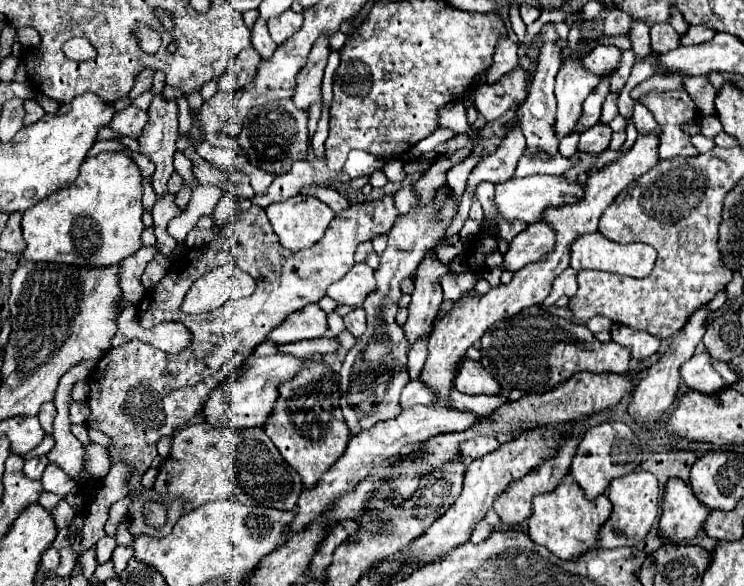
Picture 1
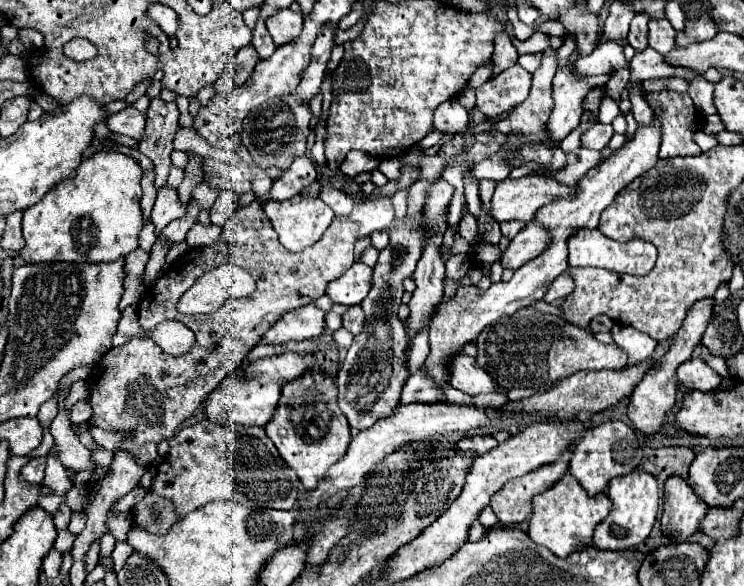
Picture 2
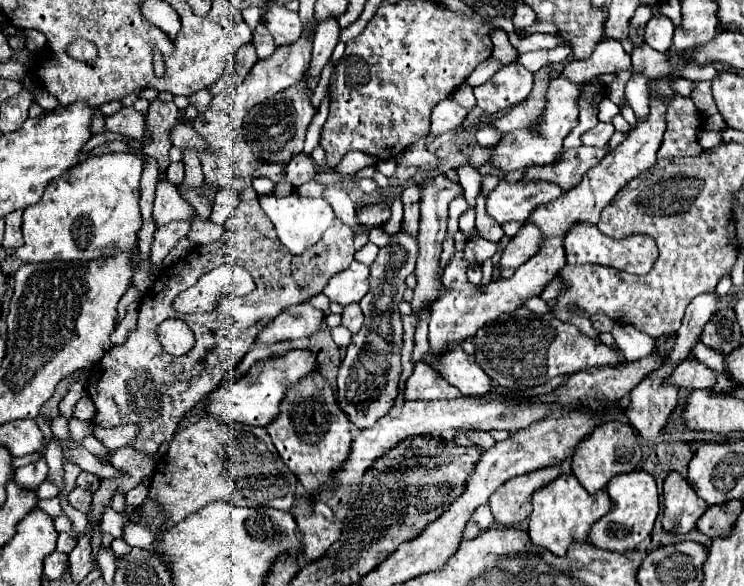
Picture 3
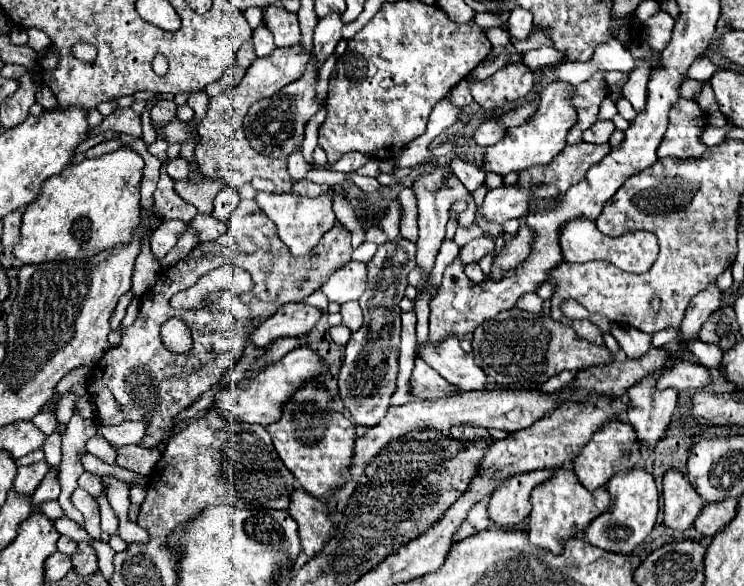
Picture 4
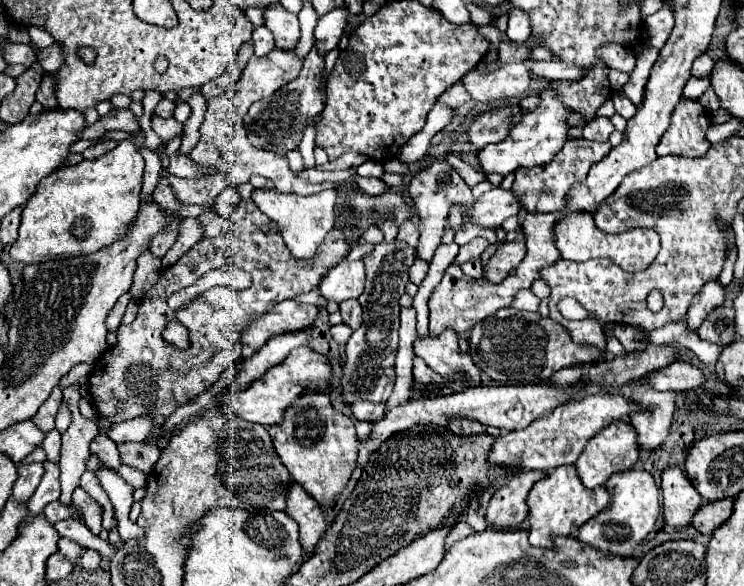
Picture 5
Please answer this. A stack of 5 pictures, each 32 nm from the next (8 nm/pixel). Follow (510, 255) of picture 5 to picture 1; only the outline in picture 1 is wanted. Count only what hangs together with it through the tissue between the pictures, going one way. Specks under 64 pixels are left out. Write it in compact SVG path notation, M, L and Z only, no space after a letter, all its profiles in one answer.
M534 222L526 230L522 230L508 246L508 252L504 254L504 268L516 272L526 264L544 258L552 250L552 246L554 230L544 222Z

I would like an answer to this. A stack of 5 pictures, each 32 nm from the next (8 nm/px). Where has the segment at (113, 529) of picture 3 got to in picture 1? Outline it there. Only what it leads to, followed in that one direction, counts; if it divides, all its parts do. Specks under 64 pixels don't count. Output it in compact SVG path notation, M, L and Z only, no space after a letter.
M125 517L118 526L116 534L117 545L132 546L132 536L128 531L129 519Z

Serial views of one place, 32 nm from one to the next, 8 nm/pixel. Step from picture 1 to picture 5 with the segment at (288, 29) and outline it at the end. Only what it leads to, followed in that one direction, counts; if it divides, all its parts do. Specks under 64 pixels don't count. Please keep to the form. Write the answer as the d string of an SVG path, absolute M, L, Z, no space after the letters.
M274 4L264 10L264 20L266 20L266 26L274 34L276 48L280 50L296 48L298 38L300 38L300 24L298 24L296 14L288 12L282 4Z

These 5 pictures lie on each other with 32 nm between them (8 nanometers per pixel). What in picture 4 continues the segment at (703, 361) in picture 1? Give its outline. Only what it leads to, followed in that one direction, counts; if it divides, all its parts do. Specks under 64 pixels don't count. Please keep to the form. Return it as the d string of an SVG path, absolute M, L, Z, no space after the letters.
M676 360L674 366L664 368L656 378L656 388L674 388L674 390L698 390L710 382L710 374L704 366Z

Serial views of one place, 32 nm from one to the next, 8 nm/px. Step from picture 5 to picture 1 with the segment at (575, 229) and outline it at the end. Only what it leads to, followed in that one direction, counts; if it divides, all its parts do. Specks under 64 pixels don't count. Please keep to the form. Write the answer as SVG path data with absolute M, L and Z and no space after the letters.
M600 232L592 234L582 234L570 244L570 266L574 270L582 268L592 268L592 270L606 270L614 274L624 274L624 276L634 276L634 278L644 278L652 272L656 260L656 250L648 244L640 242L630 242L630 244L616 244L608 238L604 238Z

